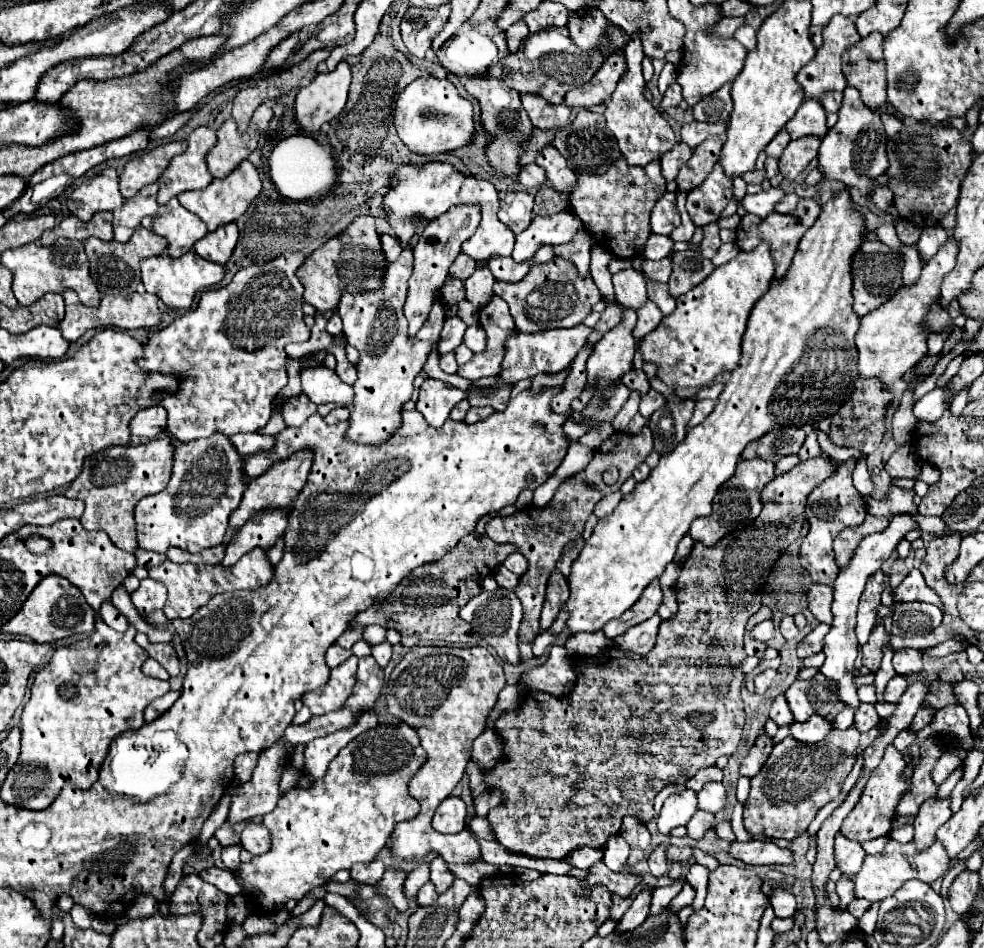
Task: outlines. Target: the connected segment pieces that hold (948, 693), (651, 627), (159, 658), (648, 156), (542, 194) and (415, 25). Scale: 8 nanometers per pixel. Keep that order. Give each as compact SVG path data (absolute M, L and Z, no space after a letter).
M939 679L931 681L929 685L929 693L923 701L923 707L931 707L933 709L933 717L939 709L943 709L945 705L951 705L951 703L957 703L955 695L953 695L953 685L951 683L943 683Z
M653 615L651 619L631 627L627 633L623 633L621 637L615 639L617 647L623 651L629 651L629 653L635 653L635 655L647 655L655 645L659 623L661 623L661 617Z
M137 633L135 641L141 646L171 677L179 675L179 659L177 659L177 653L175 653L175 647L173 645L165 645L165 643L151 643L149 642L147 635L144 633Z
M633 39L631 43L625 45L625 57L627 57L627 73L621 77L615 93L611 95L607 109L605 109L605 119L607 127L615 135L621 153L625 155L627 163L631 165L647 165L655 159L659 159L665 151L669 151L675 145L675 133L671 131L667 119L651 105L651 101L645 99L645 79L641 75L641 61L643 61L643 51L639 47L639 39Z
M541 185L539 191L535 193L533 215L553 215L553 213L561 213L561 211L571 211L567 191L561 193L561 191L555 191L553 187Z
M449 5L437 9L417 9L409 7L401 21L401 37L409 53L423 59L431 47L431 39L443 29L449 19Z

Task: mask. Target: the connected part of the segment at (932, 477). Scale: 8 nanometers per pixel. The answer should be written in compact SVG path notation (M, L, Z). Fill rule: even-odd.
M923 464L919 475L919 480L924 481L930 486L937 483L939 478L940 471L934 465L932 467L931 464Z

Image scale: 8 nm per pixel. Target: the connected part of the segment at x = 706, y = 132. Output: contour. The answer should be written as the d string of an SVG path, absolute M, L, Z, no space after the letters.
M691 121L687 125L683 125L681 129L681 139L683 143L687 143L691 149L695 149L697 145L701 145L709 135L725 135L727 131L727 123L699 123L699 121Z

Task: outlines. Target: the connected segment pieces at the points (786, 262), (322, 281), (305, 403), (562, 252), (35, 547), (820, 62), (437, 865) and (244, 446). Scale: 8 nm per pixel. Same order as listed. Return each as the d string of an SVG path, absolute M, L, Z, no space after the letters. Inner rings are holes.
M799 199L797 207L793 213L781 215L781 213L769 213L767 217L757 217L757 215L743 215L741 223L737 225L737 247L741 251L751 251L755 245L761 241L767 241L773 247L773 259L775 259L775 277L783 277L791 265L791 259L797 251L797 245L805 231L815 223L817 215L821 211L821 205L815 199Z
M359 215L341 235L329 239L323 247L313 251L309 259L299 267L297 277L305 287L305 301L317 311L335 311L343 291L375 291L383 287L383 275L389 261L383 255L381 239L375 229L375 219L371 215Z
M301 391L295 397L287 397L277 407L277 411L281 413L281 417L285 421L285 427L299 427L299 425L303 425L303 421L309 415L313 415L317 411L317 405L311 403L311 399L307 399L307 395Z
M581 227L575 237L565 243L565 245L555 245L555 255L557 257L563 257L567 261L573 261L575 267L579 269L581 275L587 275L589 273L589 259L591 259L591 245L593 245L593 239L589 235L589 231L585 227ZM579 235L587 235L587 237L579 237Z
M32 535L27 538L27 547L29 547L29 551L33 551L33 553L45 553L47 549L51 549L51 543L43 537Z
M835 15L829 25L823 29L823 45L817 49L817 55L797 73L797 83L803 87L805 91L805 99L817 99L819 95L823 95L823 91L843 91L847 87L847 79L841 71L841 55L843 51L857 43L861 39L861 35L855 29L855 21L851 17L843 17L843 15Z
M435 857L433 861L431 861L431 877L429 877L429 881L435 885L435 891L441 895L443 891L447 891L447 887L453 883L453 873L449 873L447 871L447 863L443 861L443 857Z
M247 433L247 435L233 435L231 443L233 447L237 447L237 453L241 457L247 457L247 455L253 455L253 451L269 447L273 443L273 437L259 435L259 433Z

